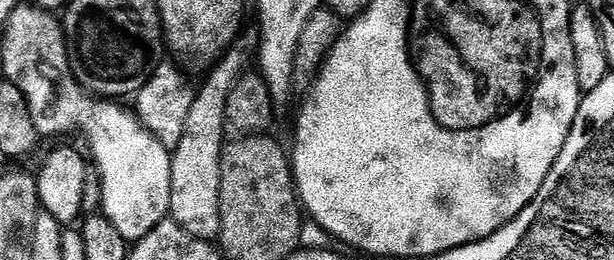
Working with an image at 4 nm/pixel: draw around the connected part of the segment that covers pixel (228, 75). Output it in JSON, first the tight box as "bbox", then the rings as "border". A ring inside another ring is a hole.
{"bbox":[170,48,248,242],"border":[[[233,48],[211,67],[204,87],[195,91],[190,104],[190,116],[186,116],[186,132],[178,148],[171,151],[172,175],[170,176],[170,218],[177,222],[190,236],[212,242],[219,239],[222,216],[220,215],[220,151],[226,142],[226,100],[237,78],[245,71],[248,54]]]}

